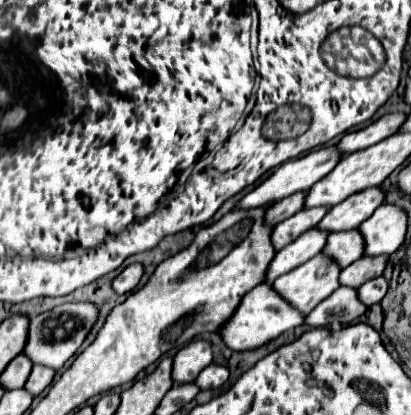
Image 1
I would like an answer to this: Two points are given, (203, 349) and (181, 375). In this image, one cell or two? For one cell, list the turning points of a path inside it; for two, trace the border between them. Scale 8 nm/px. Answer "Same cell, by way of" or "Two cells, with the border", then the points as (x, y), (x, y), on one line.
Same cell, by way of (189, 359)

